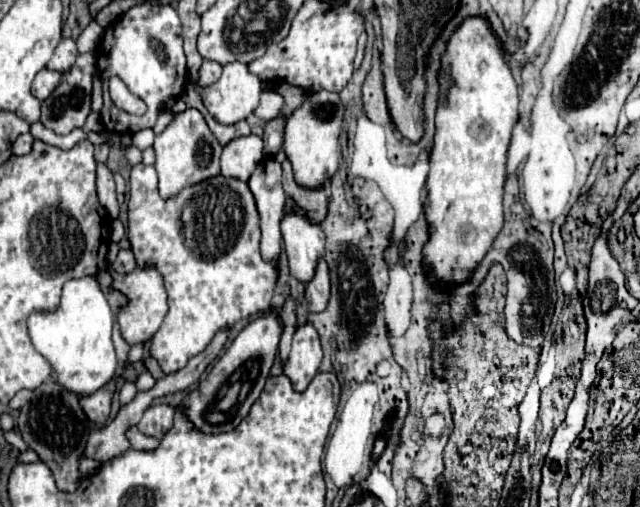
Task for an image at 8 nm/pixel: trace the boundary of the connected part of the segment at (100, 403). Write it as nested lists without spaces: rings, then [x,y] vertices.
[[[112,378],[102,390],[98,390],[98,394],[90,394],[90,398],[80,398],[82,410],[98,426],[104,426],[110,416],[110,402],[112,402],[114,388],[116,388],[116,378]]]

